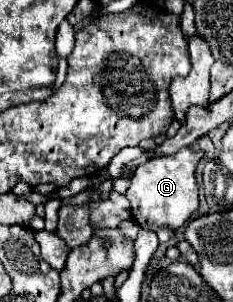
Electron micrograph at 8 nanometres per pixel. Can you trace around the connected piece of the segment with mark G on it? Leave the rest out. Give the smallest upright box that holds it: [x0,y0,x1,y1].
[126,147,200,231]

